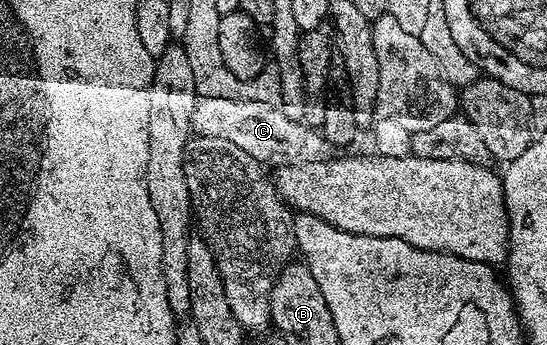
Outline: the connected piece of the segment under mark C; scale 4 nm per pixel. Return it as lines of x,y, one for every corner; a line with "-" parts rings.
223,96
198,97
194,111
190,118
192,133
198,138
207,140
228,140
235,148
243,148
247,156
262,164
271,162
274,167
280,168
294,162
320,162
328,159
331,147
320,129
305,125
304,121
296,122
289,120
283,114
279,105
271,102
260,102
259,100
231,100

